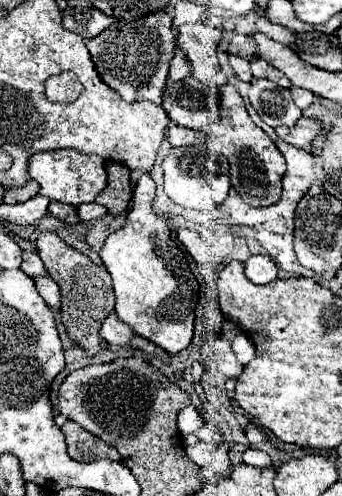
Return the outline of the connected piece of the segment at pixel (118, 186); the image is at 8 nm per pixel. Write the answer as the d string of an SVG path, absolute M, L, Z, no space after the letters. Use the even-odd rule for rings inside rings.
M107 163L107 187L99 193L95 203L105 205L107 213L119 215L127 211L127 205L131 201L131 181L129 181L129 169L121 163Z

